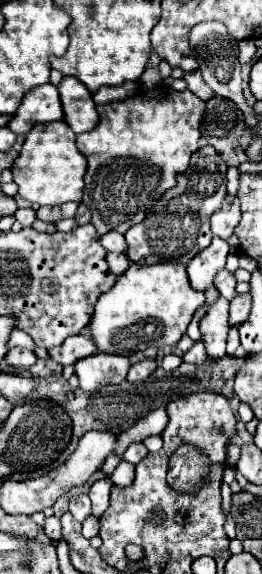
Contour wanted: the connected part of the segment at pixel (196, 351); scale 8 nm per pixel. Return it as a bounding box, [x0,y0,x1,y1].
[184,340,206,368]

